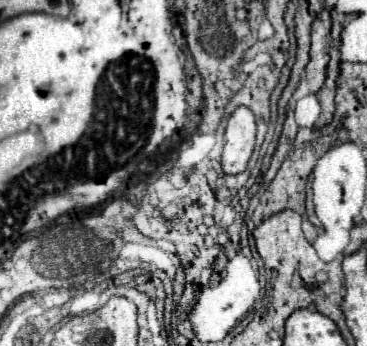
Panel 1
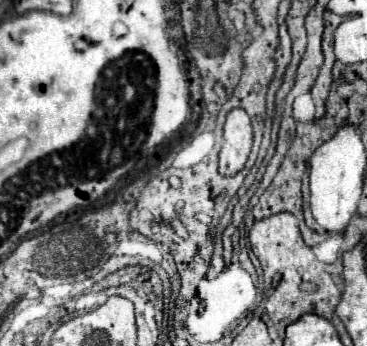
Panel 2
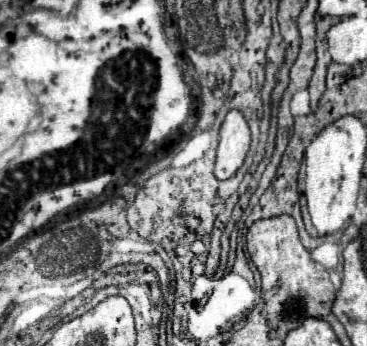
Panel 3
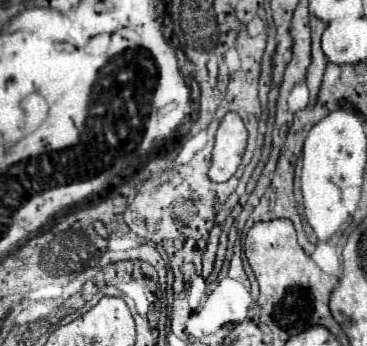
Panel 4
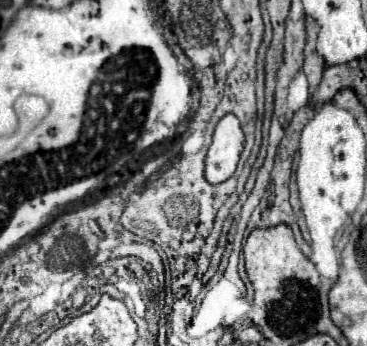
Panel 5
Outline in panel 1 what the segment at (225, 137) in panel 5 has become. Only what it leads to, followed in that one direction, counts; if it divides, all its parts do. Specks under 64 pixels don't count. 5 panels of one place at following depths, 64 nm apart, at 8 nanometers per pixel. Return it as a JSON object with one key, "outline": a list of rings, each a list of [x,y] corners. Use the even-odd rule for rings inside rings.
{"outline":[[[238,106],[228,118],[226,146],[222,152],[222,172],[238,174],[246,168],[256,140],[254,114],[246,106]]]}

